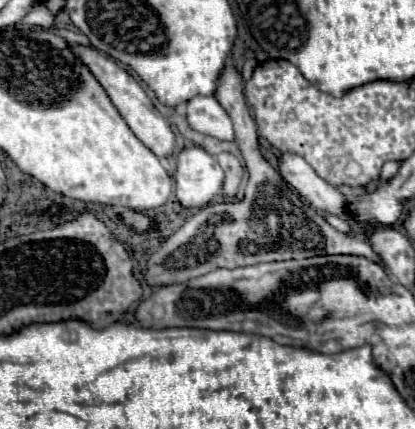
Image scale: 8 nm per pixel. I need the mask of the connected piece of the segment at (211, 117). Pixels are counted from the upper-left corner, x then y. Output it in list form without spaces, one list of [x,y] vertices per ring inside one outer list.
[[[194,97],[188,101],[188,123],[192,129],[212,135],[220,141],[234,141],[234,129],[228,113],[216,97]]]

